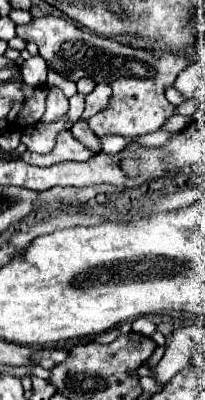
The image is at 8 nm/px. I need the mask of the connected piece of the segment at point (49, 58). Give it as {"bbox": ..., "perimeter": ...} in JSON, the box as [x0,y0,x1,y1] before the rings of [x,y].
{"bbox":[17,17,189,139],"perimeter":[[[39,17],[27,25],[19,25],[17,37],[37,43],[39,55],[47,61],[49,69],[57,71],[59,75],[71,81],[77,81],[87,75],[93,77],[97,83],[101,83],[103,79],[111,79],[111,103],[91,117],[91,129],[97,137],[121,135],[125,139],[137,139],[141,135],[159,131],[165,121],[175,115],[175,105],[171,105],[165,97],[159,95],[163,95],[163,91],[175,83],[175,77],[179,75],[181,67],[185,69],[189,65],[189,59],[183,55],[171,51],[133,49],[123,43],[117,43],[115,39],[85,33],[71,21],[65,21],[61,17]]]}

